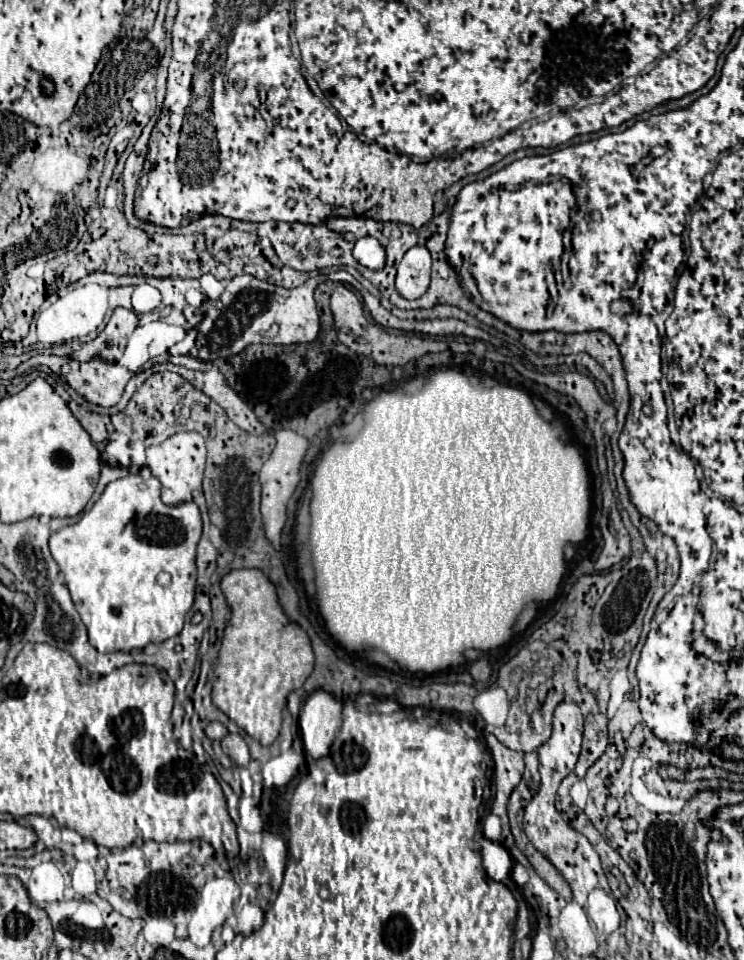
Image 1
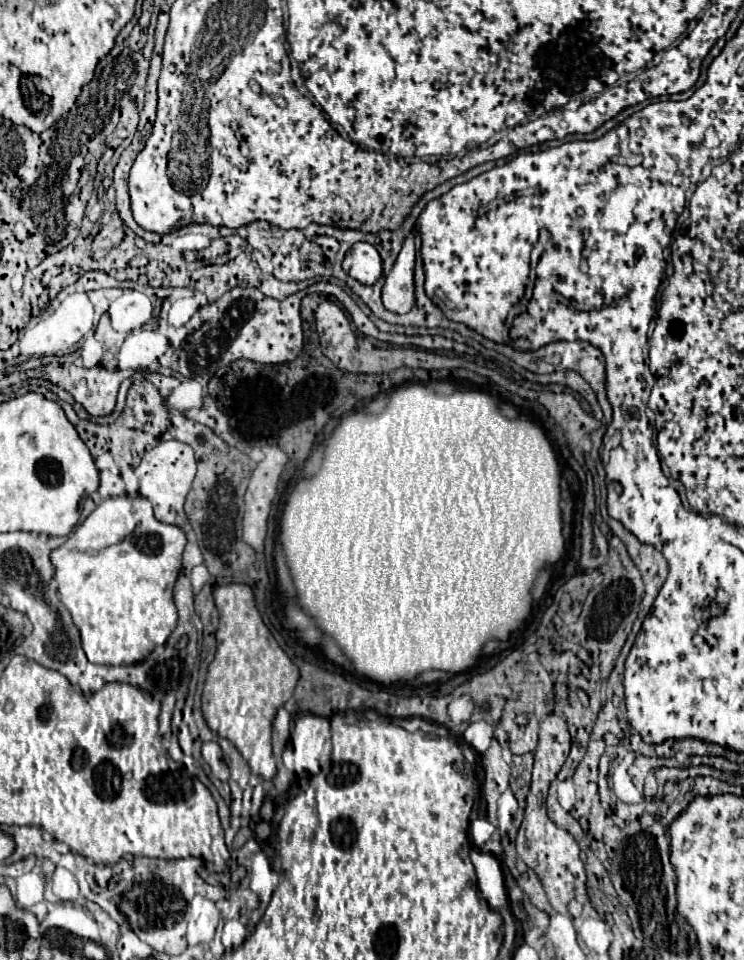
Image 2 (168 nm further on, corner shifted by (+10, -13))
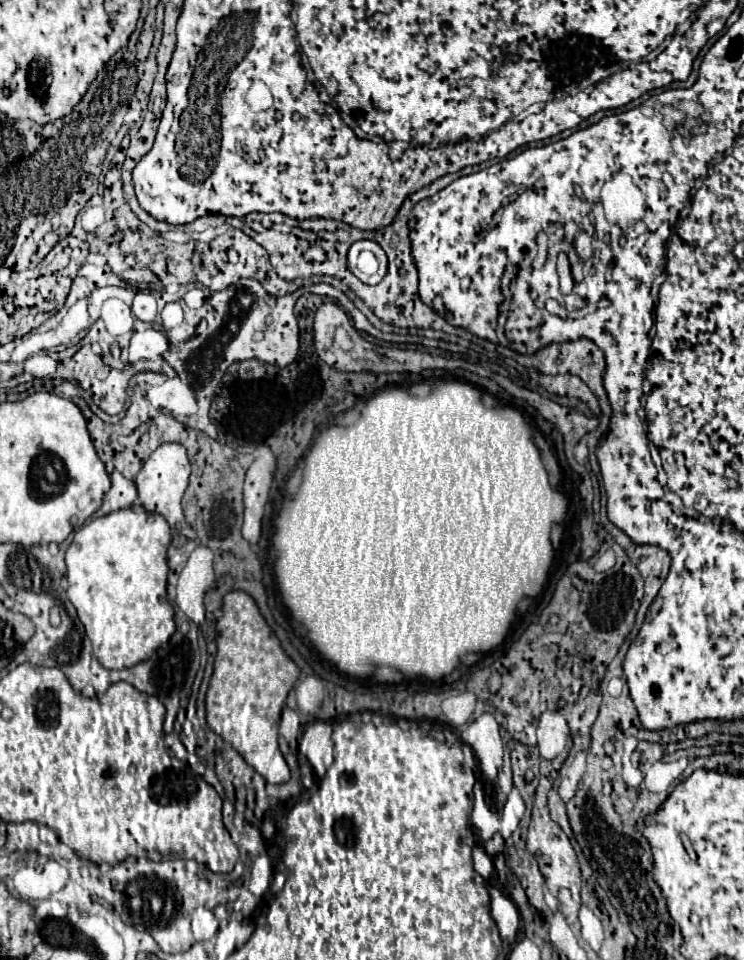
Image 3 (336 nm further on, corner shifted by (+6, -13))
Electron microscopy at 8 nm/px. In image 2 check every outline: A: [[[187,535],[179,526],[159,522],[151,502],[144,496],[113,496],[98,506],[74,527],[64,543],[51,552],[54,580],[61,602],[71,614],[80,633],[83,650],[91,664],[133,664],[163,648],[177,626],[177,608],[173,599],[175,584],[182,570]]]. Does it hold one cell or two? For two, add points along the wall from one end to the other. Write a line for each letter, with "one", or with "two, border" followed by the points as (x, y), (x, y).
A: one

